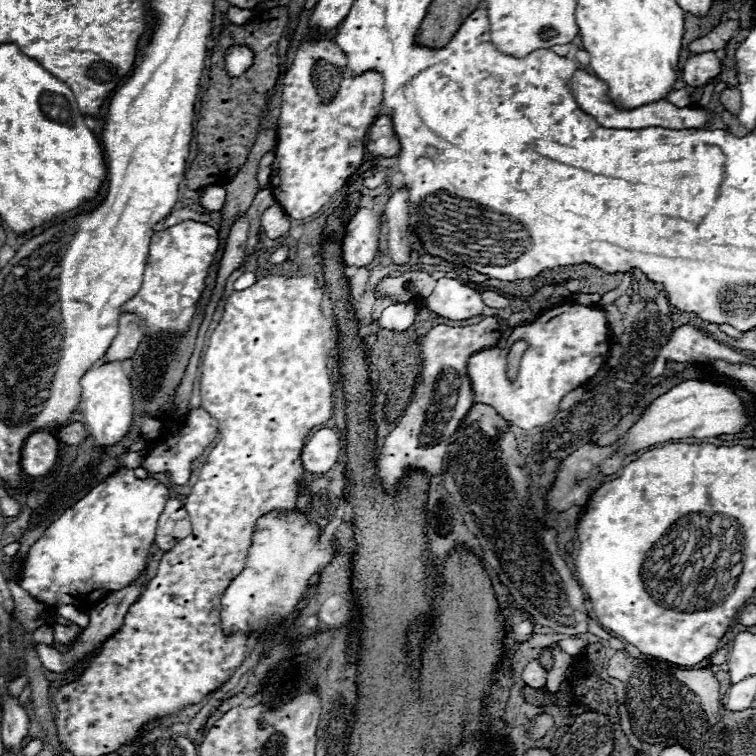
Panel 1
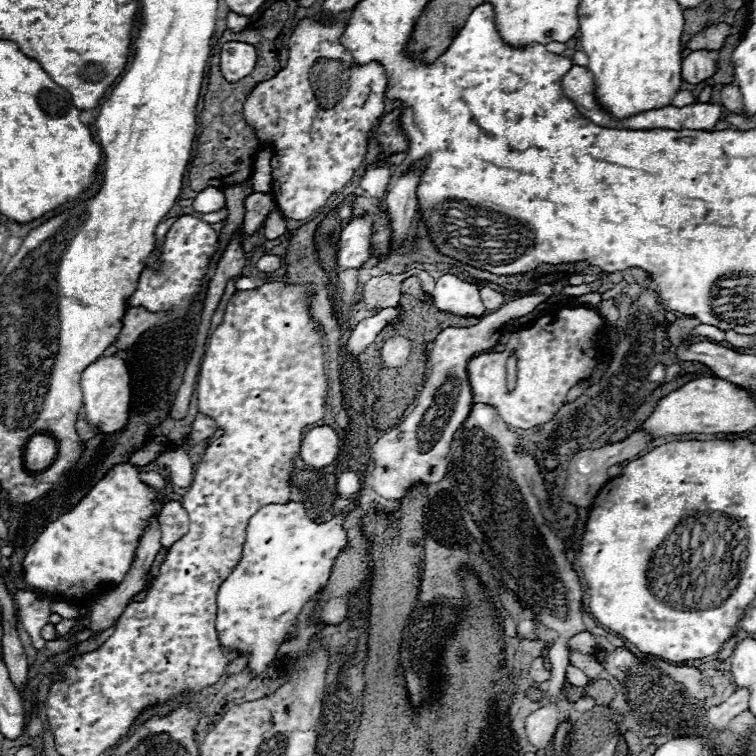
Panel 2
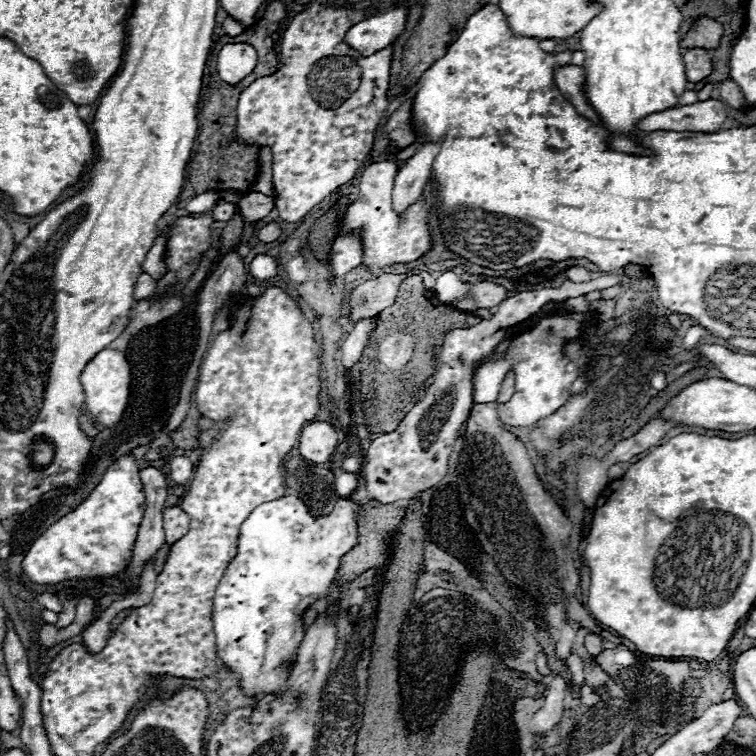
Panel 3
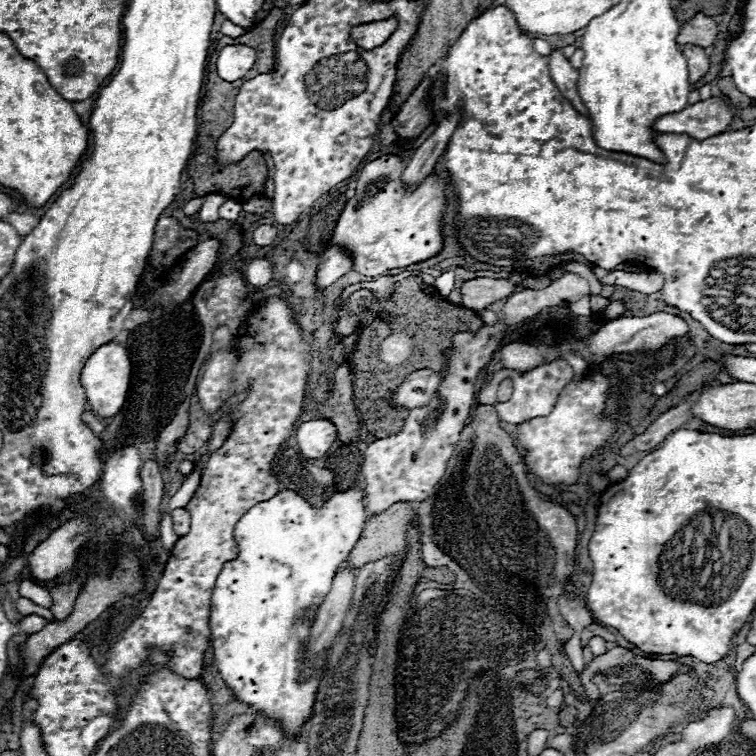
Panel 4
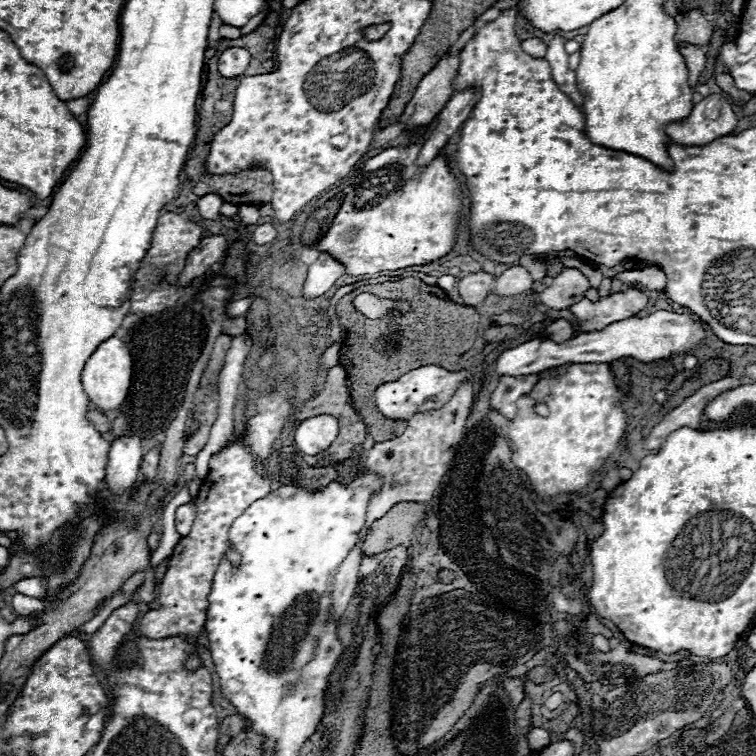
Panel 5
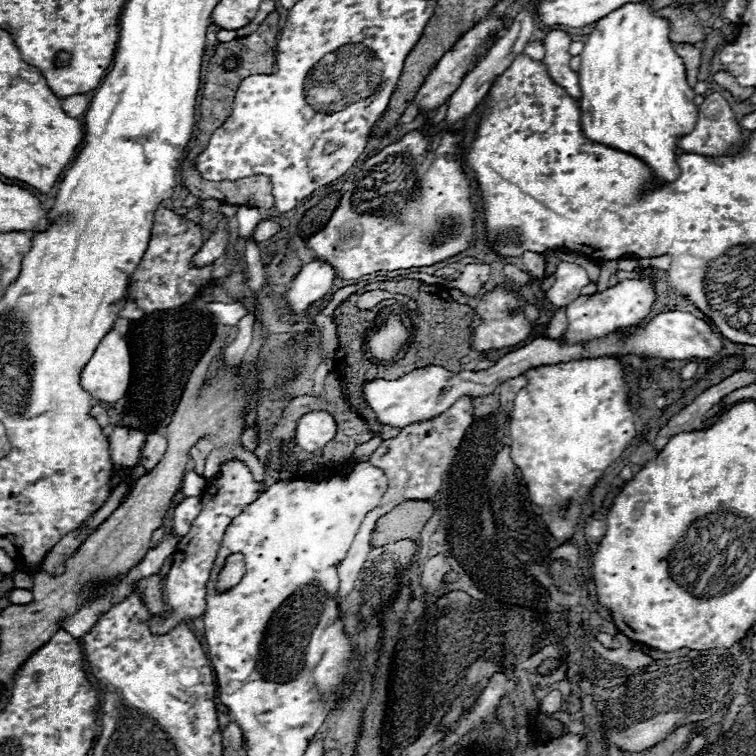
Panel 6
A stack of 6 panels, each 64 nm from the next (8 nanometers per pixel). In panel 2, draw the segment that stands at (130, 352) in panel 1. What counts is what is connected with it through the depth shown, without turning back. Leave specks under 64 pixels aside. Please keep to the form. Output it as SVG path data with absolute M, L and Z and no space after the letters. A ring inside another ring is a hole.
M128 308L124 318L122 318L122 330L116 338L116 350L128 350L136 344L136 340L146 332L150 330L156 322L160 322L160 318L164 316L166 312L160 312L160 314L152 314L144 308Z

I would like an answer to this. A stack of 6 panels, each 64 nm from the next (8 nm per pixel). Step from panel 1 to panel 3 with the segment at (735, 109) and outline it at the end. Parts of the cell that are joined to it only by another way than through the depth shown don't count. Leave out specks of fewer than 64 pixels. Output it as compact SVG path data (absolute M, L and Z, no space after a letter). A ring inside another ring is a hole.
M726 80L726 82L720 84L720 98L726 106L736 108L736 110L744 110L748 106L744 94L740 92L740 88L732 80Z

